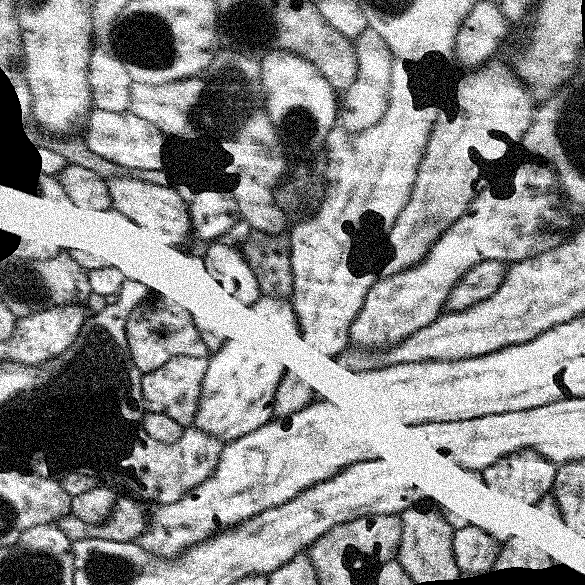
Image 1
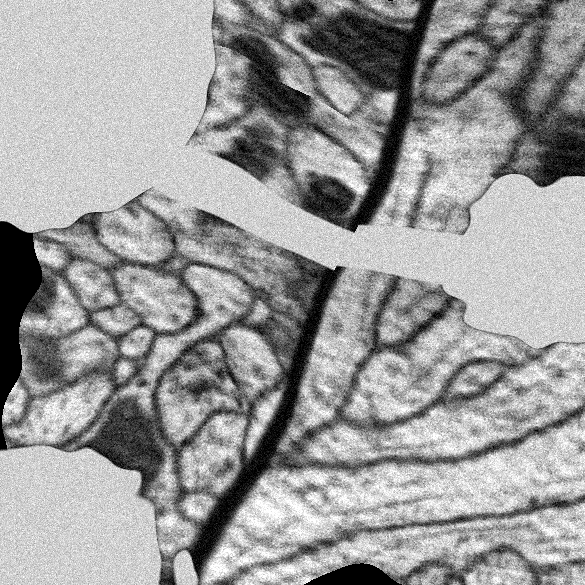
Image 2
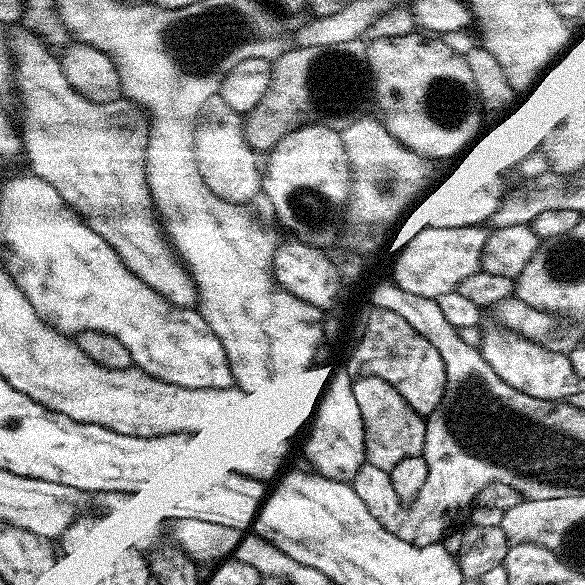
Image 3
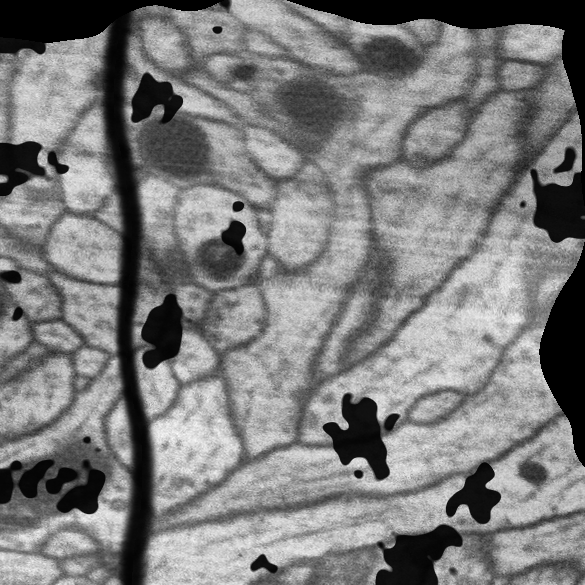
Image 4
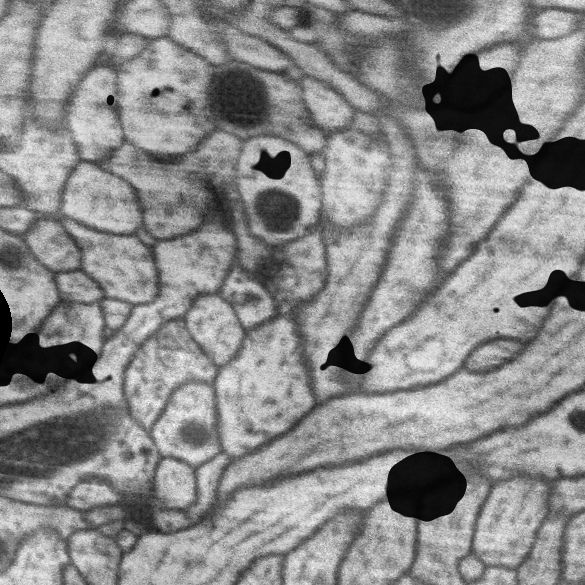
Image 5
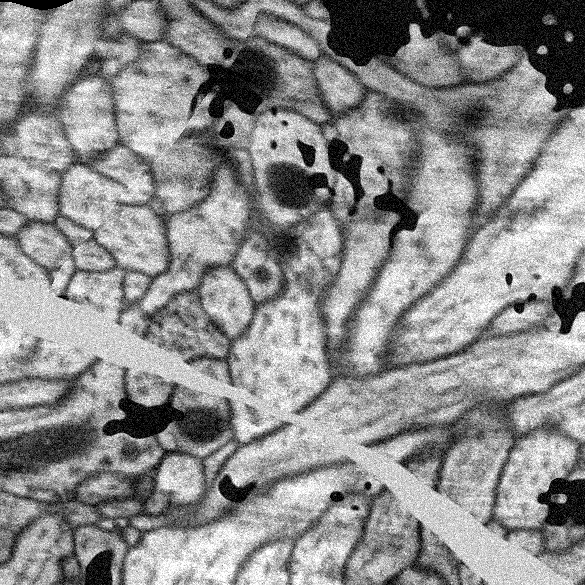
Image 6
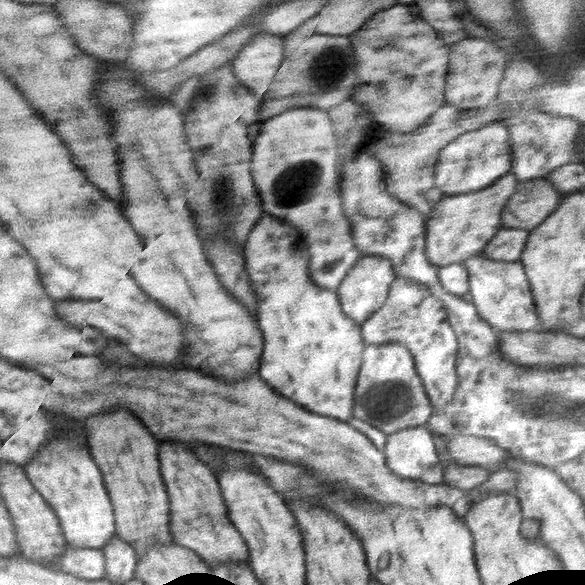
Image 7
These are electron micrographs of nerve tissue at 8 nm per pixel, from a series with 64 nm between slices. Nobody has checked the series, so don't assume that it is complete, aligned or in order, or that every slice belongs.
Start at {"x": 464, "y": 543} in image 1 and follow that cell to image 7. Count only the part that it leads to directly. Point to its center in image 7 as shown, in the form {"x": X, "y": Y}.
{"x": 85, "y": 564}

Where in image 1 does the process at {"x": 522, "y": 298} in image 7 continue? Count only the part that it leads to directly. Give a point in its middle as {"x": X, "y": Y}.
{"x": 43, "y": 337}

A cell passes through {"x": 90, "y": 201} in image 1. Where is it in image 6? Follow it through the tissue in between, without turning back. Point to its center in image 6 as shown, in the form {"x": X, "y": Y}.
{"x": 44, "y": 241}

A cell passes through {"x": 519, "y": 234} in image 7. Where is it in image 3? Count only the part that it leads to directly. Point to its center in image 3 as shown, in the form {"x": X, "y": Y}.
{"x": 479, "y": 288}

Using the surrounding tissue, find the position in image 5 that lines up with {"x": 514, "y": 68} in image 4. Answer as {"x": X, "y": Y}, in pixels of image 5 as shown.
{"x": 558, "y": 16}

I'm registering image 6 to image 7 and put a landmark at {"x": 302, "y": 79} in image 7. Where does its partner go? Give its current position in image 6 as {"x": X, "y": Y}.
{"x": 277, "y": 82}

